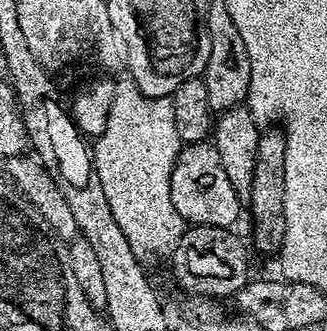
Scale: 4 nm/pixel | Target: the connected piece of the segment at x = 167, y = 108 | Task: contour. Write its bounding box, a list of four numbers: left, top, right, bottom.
[93,81,185,257]

